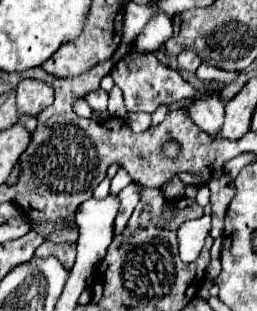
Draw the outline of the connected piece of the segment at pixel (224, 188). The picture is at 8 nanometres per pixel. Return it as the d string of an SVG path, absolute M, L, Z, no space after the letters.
M220 176L218 180L210 180L208 188L212 192L212 238L218 238L224 228L224 214L234 196L234 180L230 176Z

